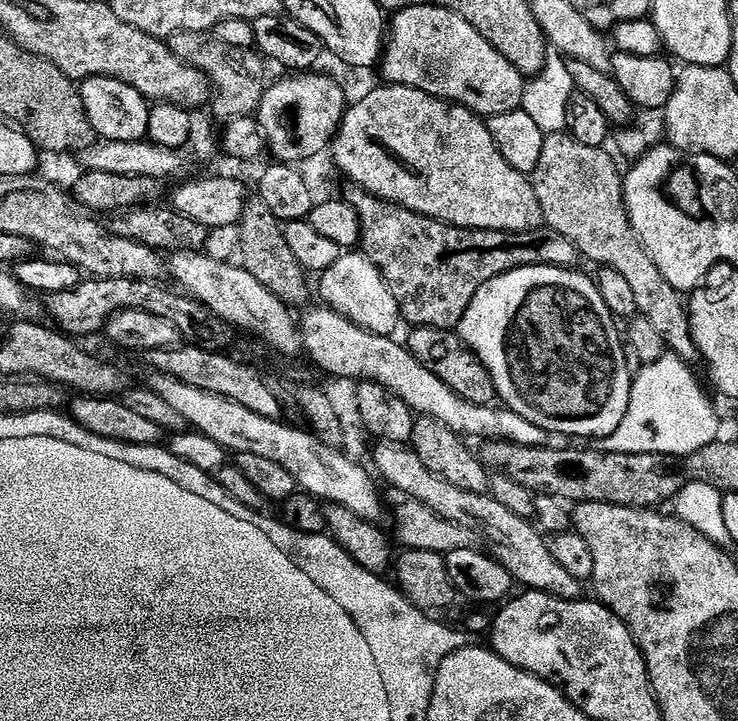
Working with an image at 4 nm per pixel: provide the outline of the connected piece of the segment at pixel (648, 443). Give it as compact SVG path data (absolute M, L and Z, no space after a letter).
M667 354L653 364L640 368L641 372L633 378L632 389L628 392L624 417L612 435L607 437L609 453L642 454L657 458L695 457L716 440L718 415L683 362L683 359Z

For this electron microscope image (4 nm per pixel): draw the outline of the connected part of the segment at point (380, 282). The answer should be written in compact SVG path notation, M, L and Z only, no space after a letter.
M354 250L341 254L338 262L334 262L334 266L330 266L326 274L330 278L331 307L346 319L380 336L391 337L395 333L395 328L401 327L402 317L398 302L388 289L384 275L377 270L374 262L368 260L367 256Z

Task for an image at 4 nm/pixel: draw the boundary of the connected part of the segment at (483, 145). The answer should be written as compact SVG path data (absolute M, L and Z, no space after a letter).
M399 86L383 87L374 89L345 111L334 136L335 167L372 192L368 194L373 197L451 227L503 234L526 231L532 220L528 211L534 208L529 181L501 155L487 123L467 110L453 110L425 92Z

